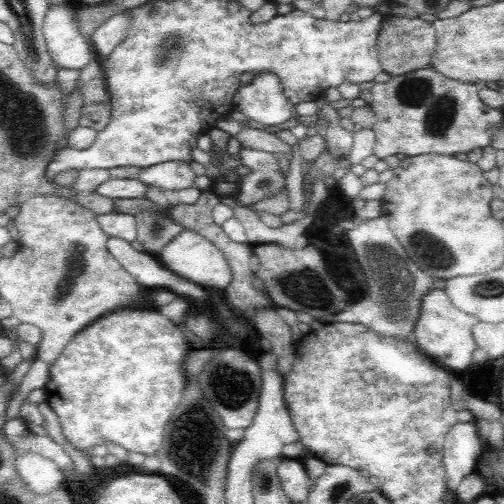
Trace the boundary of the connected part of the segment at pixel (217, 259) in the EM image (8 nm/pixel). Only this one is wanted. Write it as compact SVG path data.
M188 229L182 230L178 236L174 236L174 239L170 240L156 254L156 257L166 268L173 270L176 275L184 276L190 282L196 282L204 288L225 289L232 282L232 269L224 257L224 253L214 243Z

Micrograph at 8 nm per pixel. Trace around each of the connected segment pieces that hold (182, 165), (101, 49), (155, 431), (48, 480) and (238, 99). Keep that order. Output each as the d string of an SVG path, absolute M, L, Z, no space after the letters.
M172 160L142 169L136 179L143 184L175 192L193 186L195 178L188 162Z
M122 10L114 16L110 16L96 32L92 34L90 42L93 45L96 56L103 60L114 52L120 45L126 31L129 29L129 14L127 10Z
M120 309L116 311L110 311L104 314L102 317L96 319L92 324L83 328L74 336L66 346L64 350L60 352L58 360L54 364L48 366L48 373L50 378L48 382L44 384L43 391L46 393L45 402L54 410L58 415L60 424L62 426L62 432L66 439L80 450L85 456L92 456L87 452L90 446L94 444L102 444L104 440L112 440L120 446L124 446L126 450L132 450L132 452L139 452L140 454L154 455L156 450L161 447L162 440L164 438L164 430L166 430L166 424L172 416L172 412L176 410L178 403L181 401L184 389L186 388L186 374L183 370L183 362L188 353L187 347L187 334L178 328L179 325L175 325L170 322L163 314L160 314L158 310L129 310Z
M34 451L18 456L16 469L26 487L38 495L62 487L68 480L68 475L52 459Z
M263 73L252 84L242 86L233 98L233 109L241 111L250 121L275 126L294 118L295 105L282 93L276 75Z

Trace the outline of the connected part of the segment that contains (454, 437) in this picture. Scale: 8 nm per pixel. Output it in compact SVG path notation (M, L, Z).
M457 422L448 432L442 456L450 490L456 490L465 476L476 471L477 460L485 448L474 422Z

